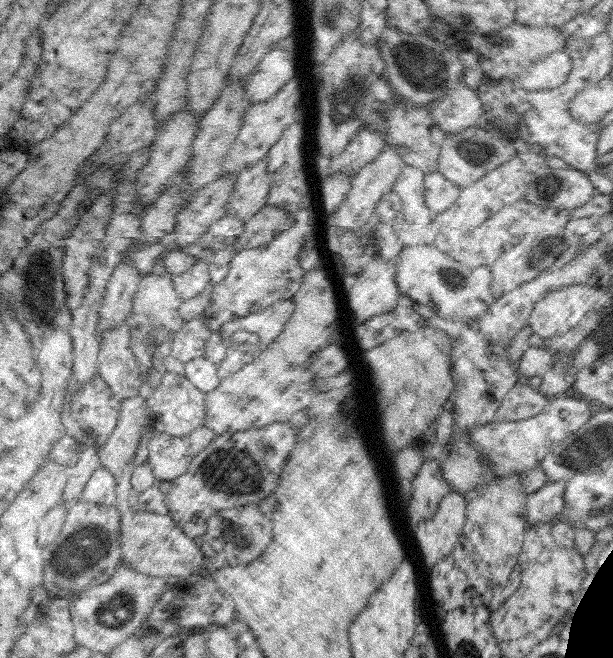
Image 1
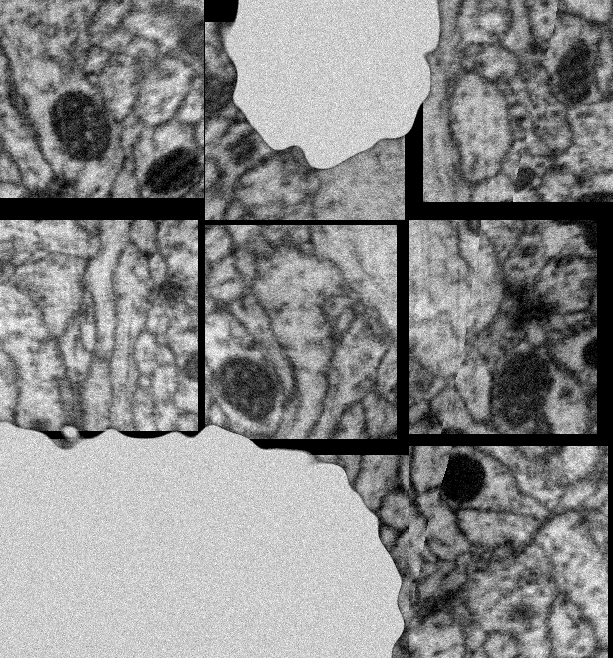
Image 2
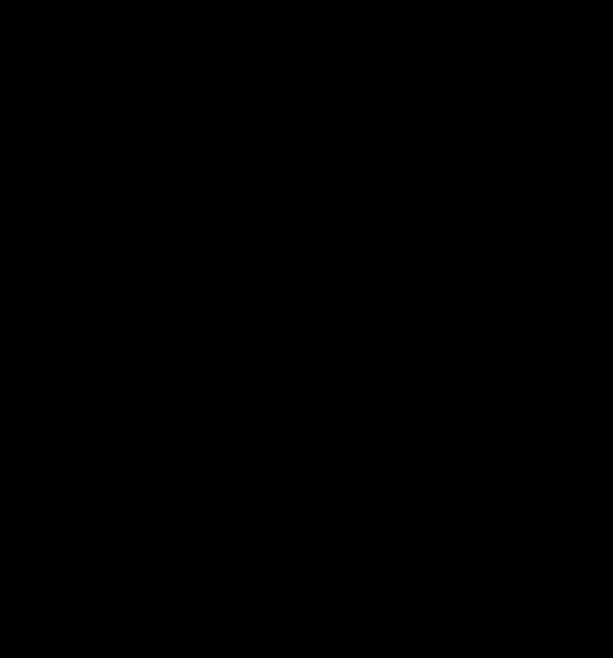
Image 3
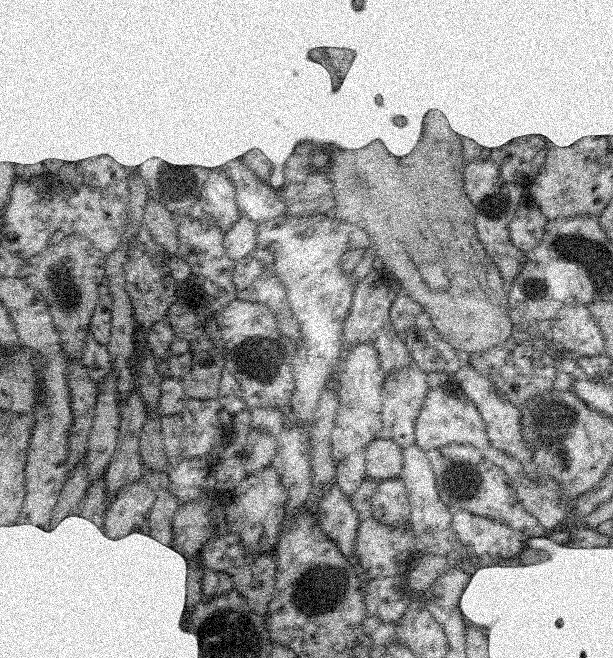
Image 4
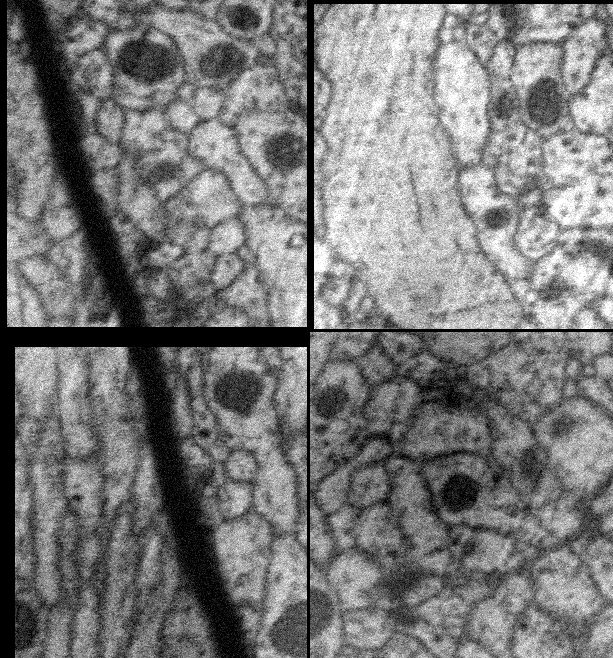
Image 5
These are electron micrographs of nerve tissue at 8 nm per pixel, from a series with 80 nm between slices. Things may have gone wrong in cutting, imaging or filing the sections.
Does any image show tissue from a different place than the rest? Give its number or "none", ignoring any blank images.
none

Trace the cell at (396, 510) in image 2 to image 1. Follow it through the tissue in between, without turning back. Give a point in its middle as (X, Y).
(441, 194)

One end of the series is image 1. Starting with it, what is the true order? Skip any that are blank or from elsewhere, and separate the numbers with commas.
1, 5, 4, 2

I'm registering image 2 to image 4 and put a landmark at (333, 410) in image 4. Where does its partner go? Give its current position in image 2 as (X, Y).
(353, 470)

